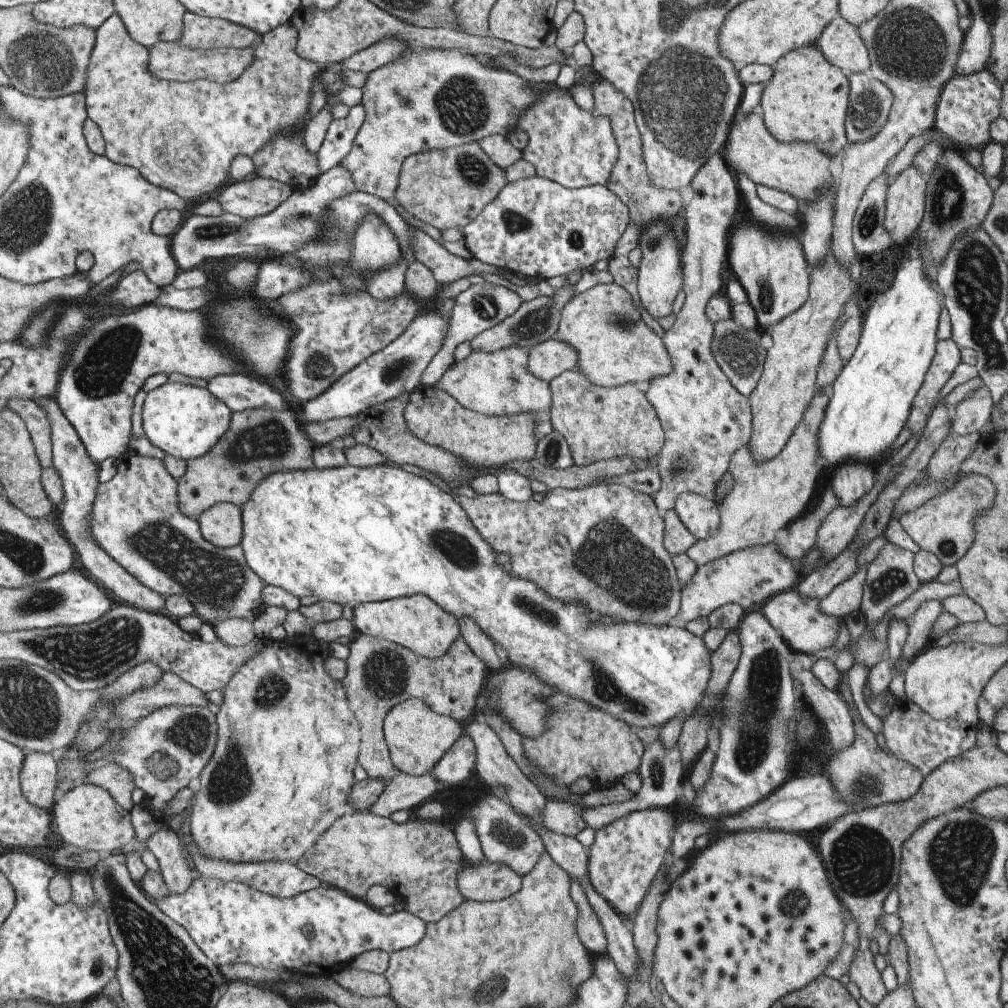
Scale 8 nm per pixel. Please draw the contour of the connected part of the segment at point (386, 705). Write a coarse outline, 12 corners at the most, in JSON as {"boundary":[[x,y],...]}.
{"boundary":[[361,634],[350,640],[344,688],[359,720],[357,762],[392,778],[382,731],[415,697],[462,722],[485,664],[460,636],[437,659]]}

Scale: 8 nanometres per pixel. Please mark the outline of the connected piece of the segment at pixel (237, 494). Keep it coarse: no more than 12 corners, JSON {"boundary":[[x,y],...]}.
{"boundary":[[291,410],[232,412],[186,460],[179,510],[240,507],[267,475],[313,468]]}

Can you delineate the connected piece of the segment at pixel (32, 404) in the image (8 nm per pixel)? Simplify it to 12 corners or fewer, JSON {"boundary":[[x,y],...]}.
{"boundary":[[35,401],[5,407],[25,423],[40,467],[51,467],[50,422]]}

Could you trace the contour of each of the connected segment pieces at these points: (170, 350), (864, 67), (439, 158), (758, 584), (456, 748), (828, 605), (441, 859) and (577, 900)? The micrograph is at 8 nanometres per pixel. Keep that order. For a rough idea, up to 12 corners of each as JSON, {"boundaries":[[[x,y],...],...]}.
{"boundaries":[[[206,311],[93,317],[53,399],[102,466],[145,379],[247,375]],[[839,15],[815,45],[846,77],[869,71],[857,27]],[[478,141],[404,158],[393,200],[459,229],[506,172]],[[773,540],[696,566],[674,618],[751,612],[802,573]],[[467,733],[435,763],[432,777],[456,787],[473,771],[476,752]],[[866,564],[834,586],[818,605],[845,617],[860,608]],[[345,813],[296,867],[434,923],[465,901],[454,832]],[[570,878],[576,934],[593,956],[607,955],[606,940],[583,889]]]}

